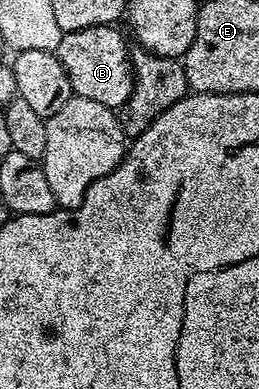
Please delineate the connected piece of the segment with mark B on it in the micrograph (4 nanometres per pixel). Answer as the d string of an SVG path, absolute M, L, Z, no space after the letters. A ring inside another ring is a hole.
M95 25L82 27L82 31L65 33L54 52L66 71L66 79L70 79L75 96L94 99L94 103L102 103L113 111L119 111L124 106L132 90L132 63L130 45L124 42L116 27Z

